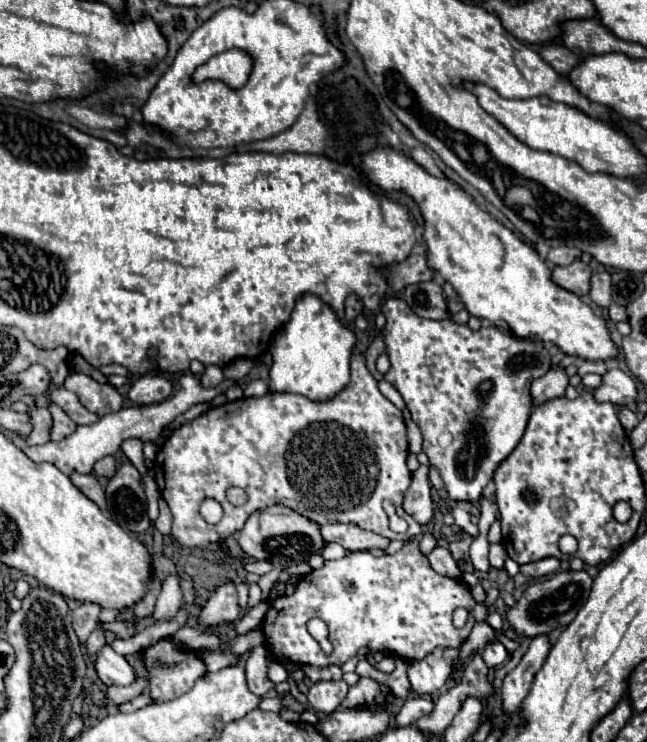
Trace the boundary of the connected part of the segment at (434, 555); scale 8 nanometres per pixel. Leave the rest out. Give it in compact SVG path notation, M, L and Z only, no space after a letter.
M436 545L434 551L428 555L428 559L430 559L430 565L432 565L432 569L436 573L448 575L448 577L454 577L454 579L460 579L462 577L460 569L456 567L454 557L450 555L450 551L444 545Z

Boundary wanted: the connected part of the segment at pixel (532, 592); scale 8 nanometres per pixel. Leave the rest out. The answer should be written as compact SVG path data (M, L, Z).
M584 569L558 571L552 577L530 585L520 597L520 601L516 601L516 605L508 609L508 621L518 633L528 637L546 635L556 627L566 627L576 617L580 607L586 603L586 597L590 595L590 587L592 587L592 577Z

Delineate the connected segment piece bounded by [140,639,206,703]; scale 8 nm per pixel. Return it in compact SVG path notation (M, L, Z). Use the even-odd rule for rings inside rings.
M162 639L148 647L140 659L146 665L148 671L148 693L158 701L170 701L186 691L192 689L194 681L202 677L204 663L198 655L190 651L180 651L176 649L170 639ZM154 661L164 661L164 663L174 663L172 667L154 667Z

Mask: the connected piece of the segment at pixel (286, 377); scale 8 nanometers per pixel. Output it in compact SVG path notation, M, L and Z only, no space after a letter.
M304 295L302 299L298 299L290 321L282 327L282 331L274 335L274 341L270 345L270 355L274 361L270 367L268 389L278 393L298 393L312 401L330 401L350 383L350 353L354 343L354 333L338 321L334 311L326 303L322 303L314 295Z

